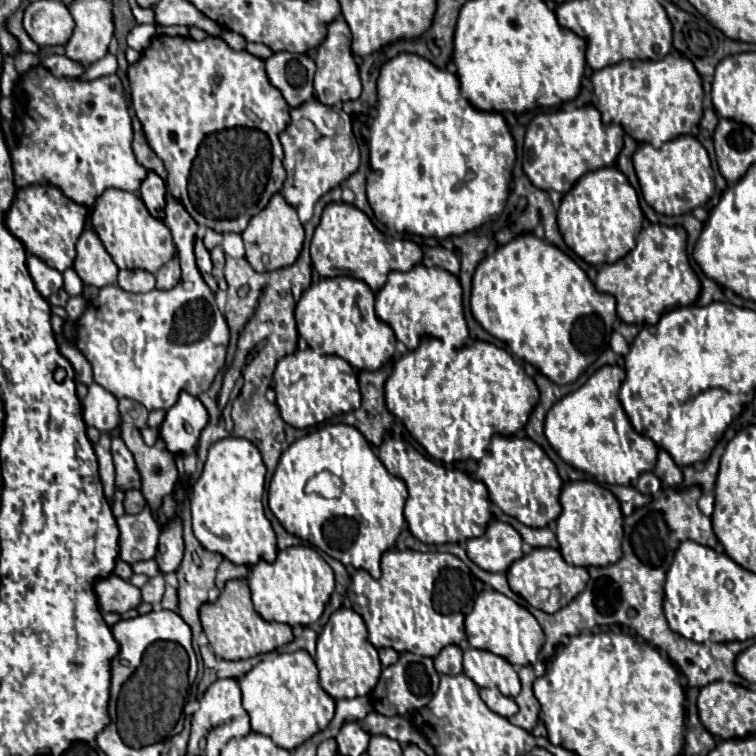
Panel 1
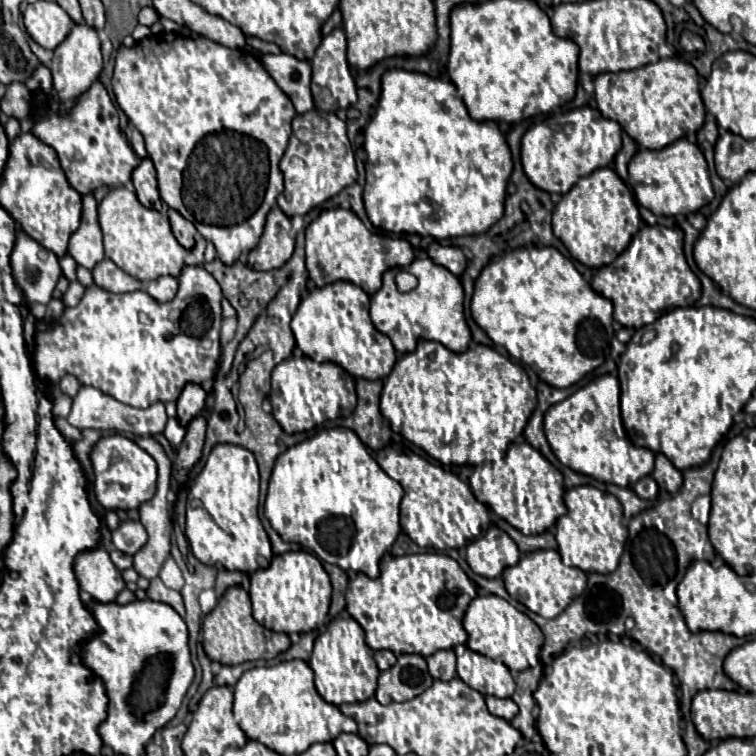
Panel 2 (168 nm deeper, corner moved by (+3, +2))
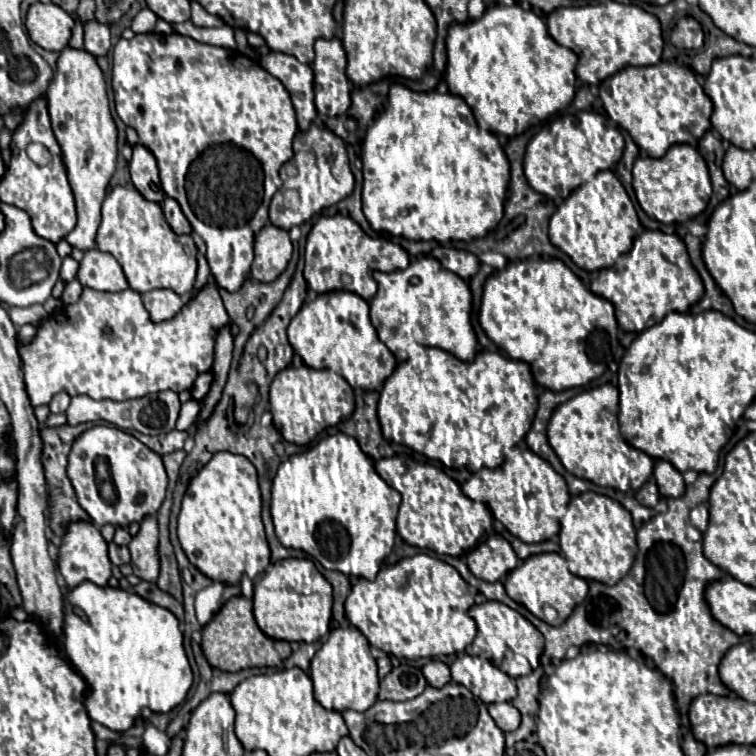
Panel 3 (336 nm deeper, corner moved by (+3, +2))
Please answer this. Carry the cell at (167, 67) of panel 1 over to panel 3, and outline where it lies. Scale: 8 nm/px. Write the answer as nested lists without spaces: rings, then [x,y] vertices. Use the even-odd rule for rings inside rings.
[[[150,32],[150,34],[136,34],[132,40],[124,40],[120,38],[118,44],[114,46],[114,56],[112,56],[112,88],[114,88],[114,102],[116,102],[116,112],[122,118],[122,122],[130,128],[134,128],[138,132],[140,144],[146,146],[158,160],[158,170],[160,170],[160,184],[162,190],[166,192],[166,196],[174,198],[184,216],[188,218],[192,230],[204,240],[206,244],[206,258],[210,264],[210,272],[212,272],[212,282],[218,288],[224,288],[228,292],[238,292],[240,286],[244,284],[244,280],[250,274],[250,264],[254,260],[254,234],[268,224],[268,204],[272,200],[272,196],[276,194],[276,190],[282,186],[282,180],[278,176],[278,170],[284,162],[288,162],[292,158],[292,142],[294,136],[298,132],[298,124],[296,124],[296,112],[294,106],[290,102],[290,94],[288,90],[282,86],[282,82],[278,82],[274,76],[266,74],[266,70],[262,70],[262,66],[248,58],[246,54],[238,52],[238,50],[228,50],[228,48],[218,48],[218,46],[210,46],[210,44],[200,44],[190,36],[182,36],[182,34],[158,34],[158,32]]]

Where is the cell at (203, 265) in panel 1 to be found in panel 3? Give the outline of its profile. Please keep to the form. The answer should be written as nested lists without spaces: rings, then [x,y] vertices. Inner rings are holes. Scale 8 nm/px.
[[[174,198],[164,200],[164,216],[176,234],[190,234],[192,232],[190,222],[186,222],[186,216],[182,214],[182,210],[180,210],[178,202],[174,202]]]

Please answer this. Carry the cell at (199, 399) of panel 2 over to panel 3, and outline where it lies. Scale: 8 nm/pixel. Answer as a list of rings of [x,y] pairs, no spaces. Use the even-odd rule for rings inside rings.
[[[210,370],[210,372],[200,374],[200,376],[198,376],[198,380],[194,382],[194,388],[192,388],[192,398],[196,398],[196,400],[204,400],[204,396],[206,396],[206,394],[208,394],[208,390],[210,390],[212,378],[214,378],[212,370]]]

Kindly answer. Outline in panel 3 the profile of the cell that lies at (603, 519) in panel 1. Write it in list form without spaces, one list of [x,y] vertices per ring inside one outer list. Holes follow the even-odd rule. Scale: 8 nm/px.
[[[584,492],[570,500],[560,526],[560,548],[572,574],[614,586],[632,568],[638,552],[636,530],[630,512],[620,502],[596,492]]]

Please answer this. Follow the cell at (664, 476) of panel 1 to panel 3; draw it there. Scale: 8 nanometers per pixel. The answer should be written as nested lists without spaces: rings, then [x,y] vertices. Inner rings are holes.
[[[656,462],[654,464],[654,480],[662,498],[678,498],[684,494],[684,478],[670,462]]]

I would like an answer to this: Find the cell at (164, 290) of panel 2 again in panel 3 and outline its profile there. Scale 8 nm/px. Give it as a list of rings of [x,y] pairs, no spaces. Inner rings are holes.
[[[150,290],[142,294],[142,300],[152,322],[166,322],[174,318],[184,306],[182,296],[174,294],[172,290]]]

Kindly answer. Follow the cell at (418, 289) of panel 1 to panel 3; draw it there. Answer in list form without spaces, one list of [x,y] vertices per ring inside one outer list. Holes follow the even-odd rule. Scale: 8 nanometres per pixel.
[[[420,258],[414,264],[410,264],[406,270],[396,270],[396,272],[378,272],[374,274],[378,282],[378,294],[370,300],[370,318],[372,326],[376,328],[380,340],[392,350],[392,354],[398,360],[404,360],[404,346],[408,342],[418,342],[422,346],[436,346],[452,356],[456,356],[462,362],[472,362],[476,356],[476,332],[470,320],[472,314],[472,294],[468,284],[458,278],[458,274],[446,270],[438,260],[434,258]],[[410,278],[418,278],[418,284],[410,284]]]

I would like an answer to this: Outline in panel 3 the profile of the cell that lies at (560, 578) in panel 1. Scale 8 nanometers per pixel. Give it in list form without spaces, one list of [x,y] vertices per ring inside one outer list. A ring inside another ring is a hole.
[[[536,554],[536,556],[522,560],[508,574],[504,588],[514,602],[526,606],[536,618],[548,622],[550,626],[560,626],[588,594],[588,582],[570,574],[570,570],[566,566],[566,558],[560,554]],[[550,608],[554,612],[546,614],[546,610],[550,610]]]

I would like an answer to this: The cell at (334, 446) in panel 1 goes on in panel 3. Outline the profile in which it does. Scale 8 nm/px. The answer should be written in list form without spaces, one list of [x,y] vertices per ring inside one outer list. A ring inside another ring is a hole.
[[[348,434],[322,438],[316,446],[302,454],[290,456],[280,464],[272,482],[272,522],[276,536],[286,548],[302,550],[318,560],[326,570],[338,570],[346,576],[374,580],[380,564],[392,552],[396,538],[396,514],[400,494],[390,488],[374,470],[374,462],[360,450],[358,442]]]

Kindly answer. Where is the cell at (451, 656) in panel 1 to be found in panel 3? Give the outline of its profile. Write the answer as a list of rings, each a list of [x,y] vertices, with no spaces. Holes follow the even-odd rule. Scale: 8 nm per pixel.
[[[430,660],[424,668],[422,668],[422,674],[426,678],[426,682],[434,688],[442,688],[444,684],[450,682],[450,668],[448,664],[440,662],[440,660]]]

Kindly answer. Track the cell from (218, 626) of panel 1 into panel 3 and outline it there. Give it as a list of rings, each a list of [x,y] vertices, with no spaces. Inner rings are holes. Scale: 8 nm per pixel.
[[[244,596],[230,598],[220,612],[202,630],[202,652],[212,668],[224,672],[238,672],[242,668],[272,668],[282,664],[290,654],[290,644],[268,638],[256,624],[252,614],[252,600]]]

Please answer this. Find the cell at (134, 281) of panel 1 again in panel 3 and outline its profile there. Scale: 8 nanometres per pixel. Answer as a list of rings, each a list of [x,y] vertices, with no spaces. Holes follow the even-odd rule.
[[[86,250],[80,270],[78,270],[78,280],[82,286],[102,290],[102,292],[120,292],[128,288],[128,280],[122,272],[122,266],[118,260],[100,250]]]

